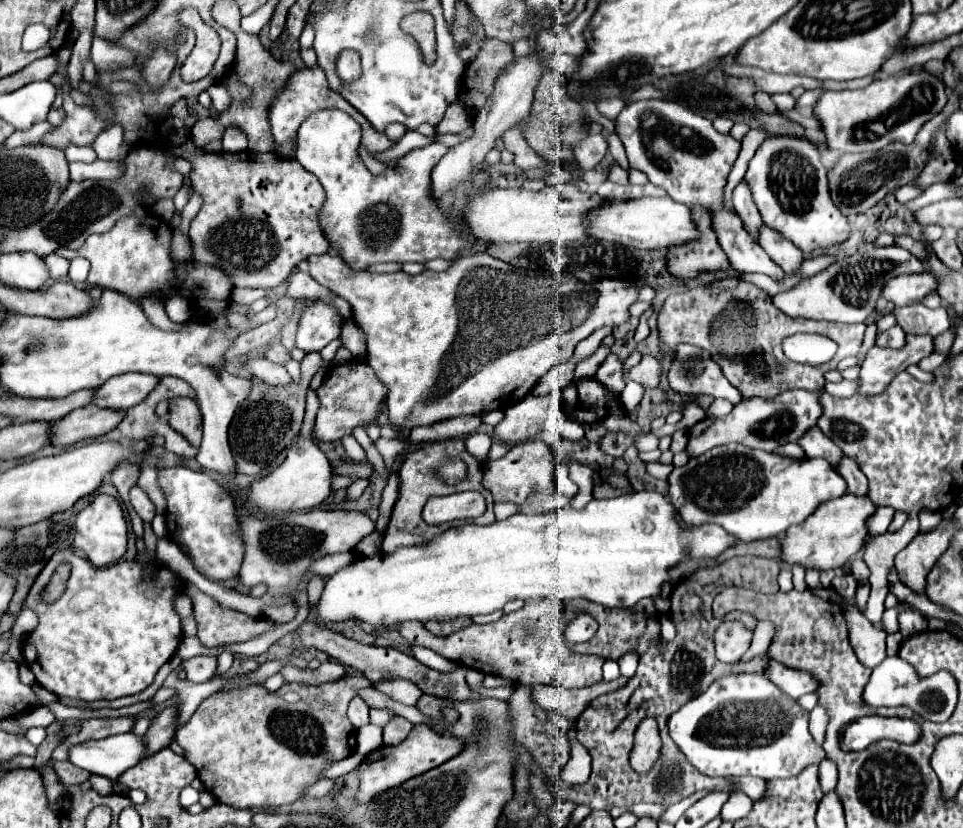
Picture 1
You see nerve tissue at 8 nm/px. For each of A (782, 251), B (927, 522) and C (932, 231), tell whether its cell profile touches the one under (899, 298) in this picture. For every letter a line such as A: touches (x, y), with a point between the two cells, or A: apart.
A: apart
B: apart
C: apart

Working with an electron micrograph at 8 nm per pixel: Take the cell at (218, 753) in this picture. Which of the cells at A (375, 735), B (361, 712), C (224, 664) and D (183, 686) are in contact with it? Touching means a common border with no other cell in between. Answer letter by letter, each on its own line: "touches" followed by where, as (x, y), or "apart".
A: touches (356, 739)
B: touches (351, 722)
C: apart
D: touches (197, 708)

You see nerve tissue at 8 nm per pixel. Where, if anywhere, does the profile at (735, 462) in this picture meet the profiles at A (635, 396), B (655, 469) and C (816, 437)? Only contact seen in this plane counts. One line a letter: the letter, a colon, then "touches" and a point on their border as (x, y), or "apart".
A: apart
B: touches (668, 475)
C: touches (823, 459)

